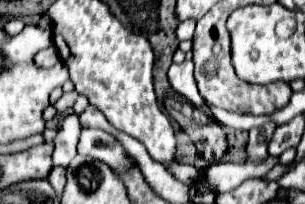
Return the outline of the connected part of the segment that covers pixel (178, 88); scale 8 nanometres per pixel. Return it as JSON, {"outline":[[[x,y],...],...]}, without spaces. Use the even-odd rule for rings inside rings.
{"outline":[[[185,60],[182,64],[171,64],[167,73],[171,88],[181,96],[185,96],[191,104],[201,106],[205,104],[203,98],[199,96],[195,78],[193,78],[193,62]]]}

